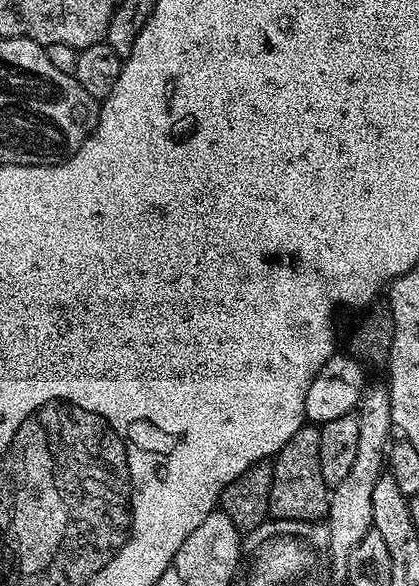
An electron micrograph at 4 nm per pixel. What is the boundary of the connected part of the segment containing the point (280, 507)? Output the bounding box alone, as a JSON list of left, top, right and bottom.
[269,423,330,521]

